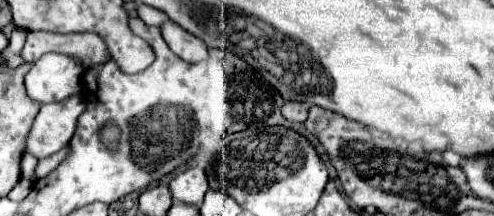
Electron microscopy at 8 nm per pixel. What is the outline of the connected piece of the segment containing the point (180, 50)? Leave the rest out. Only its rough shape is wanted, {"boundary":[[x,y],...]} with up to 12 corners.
{"boundary":[[161,26],[167,46],[185,62],[209,58],[207,46],[181,26]]}

